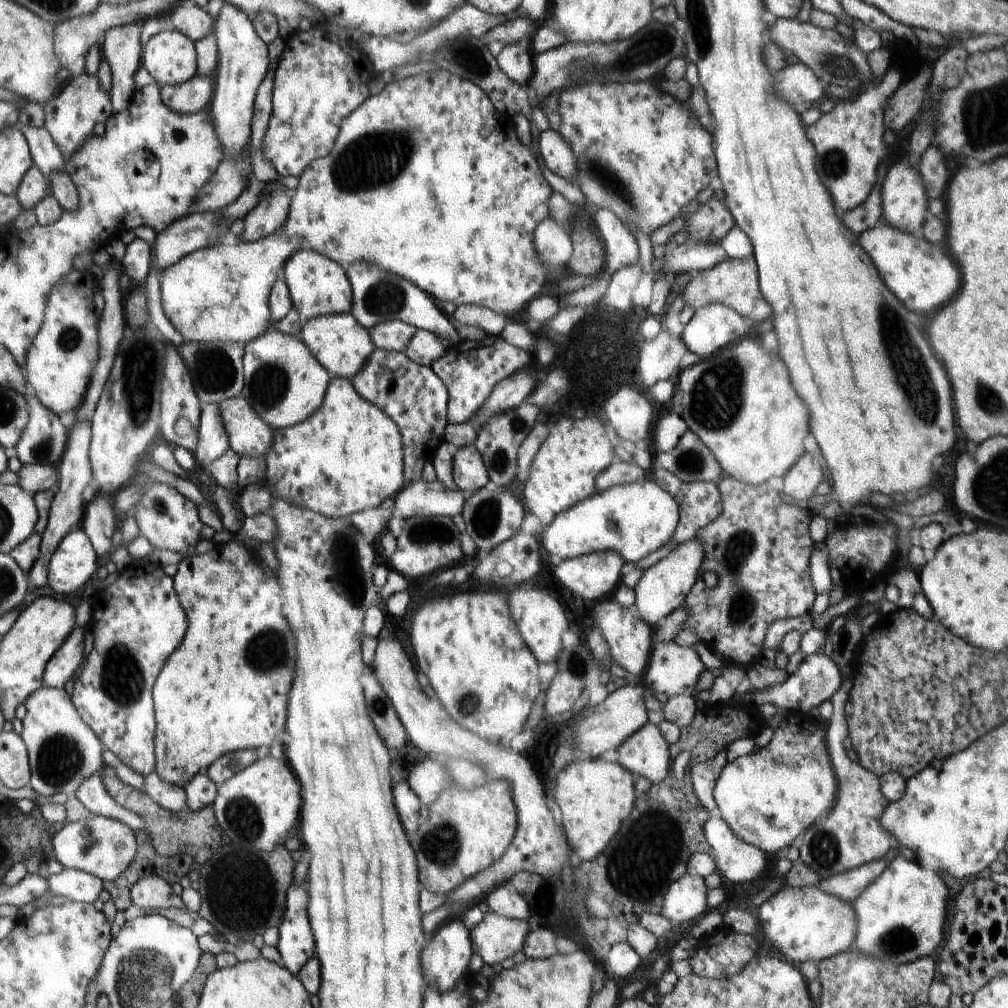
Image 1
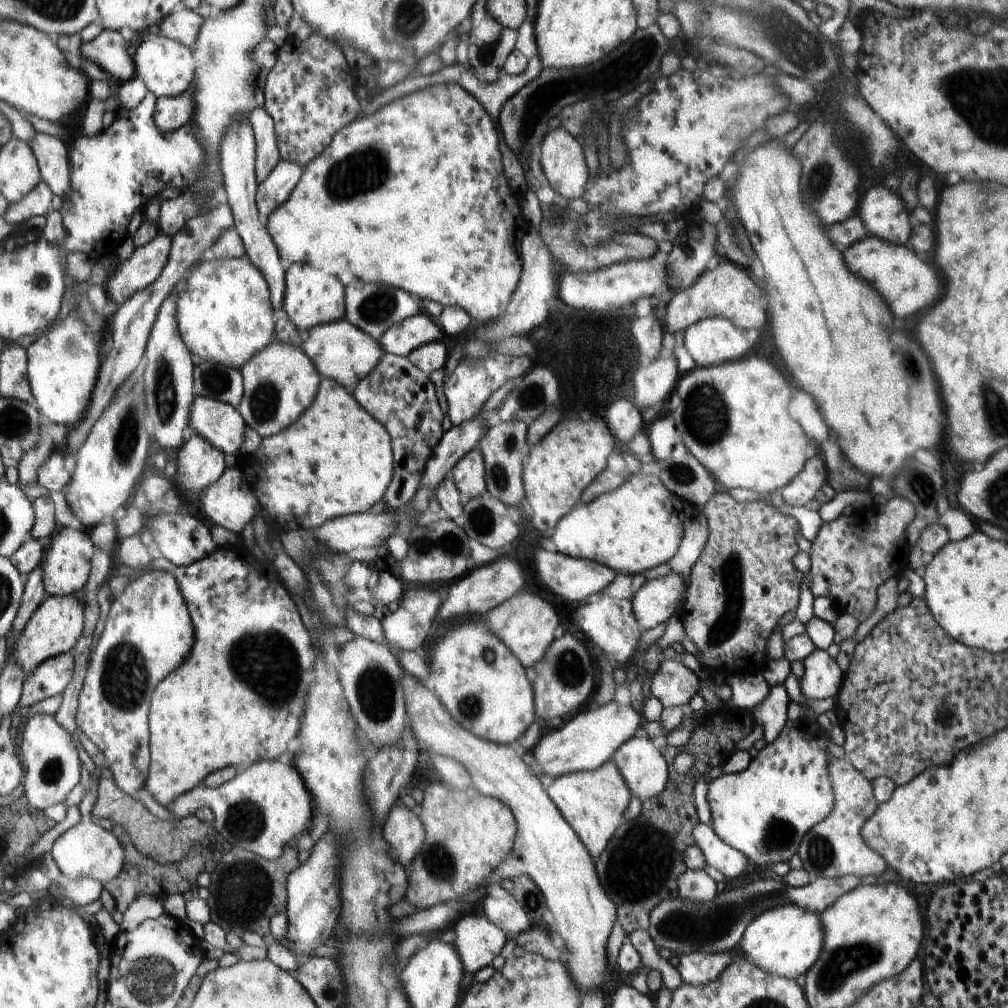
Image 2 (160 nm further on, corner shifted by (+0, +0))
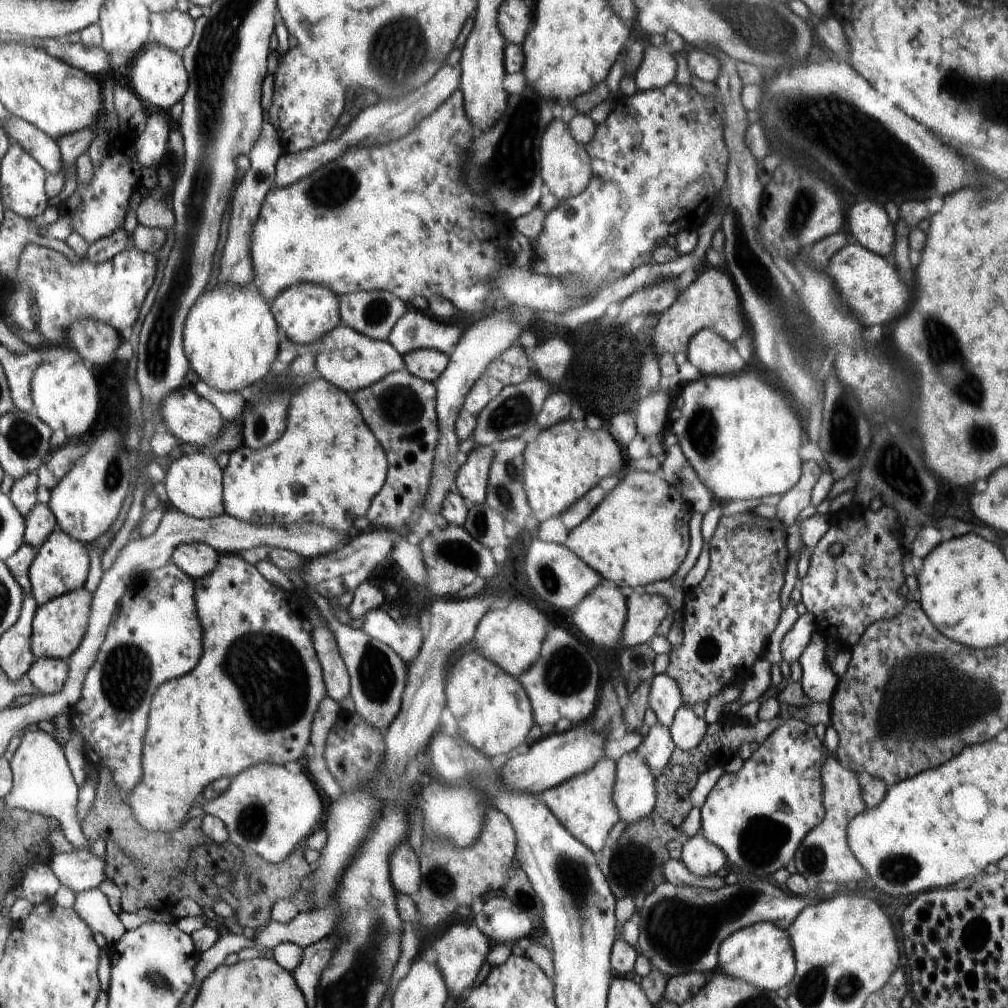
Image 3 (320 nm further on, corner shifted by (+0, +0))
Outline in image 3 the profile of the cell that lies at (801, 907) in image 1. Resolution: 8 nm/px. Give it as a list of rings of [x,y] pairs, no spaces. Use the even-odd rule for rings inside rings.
[[[756,923],[733,932],[718,947],[717,971],[744,981],[760,990],[776,991],[792,980],[795,971],[795,958],[789,944],[786,930],[774,924]]]

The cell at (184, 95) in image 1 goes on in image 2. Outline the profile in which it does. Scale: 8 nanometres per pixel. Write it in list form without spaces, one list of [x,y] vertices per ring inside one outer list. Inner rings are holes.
[[[184,95],[160,97],[155,107],[155,122],[161,133],[174,132],[184,126],[192,121],[195,112],[194,100]]]

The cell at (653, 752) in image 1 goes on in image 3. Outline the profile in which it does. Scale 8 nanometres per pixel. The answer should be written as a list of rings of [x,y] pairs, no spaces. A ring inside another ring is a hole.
[[[638,751],[624,754],[616,766],[612,800],[619,817],[629,825],[642,820],[654,810],[656,779]]]

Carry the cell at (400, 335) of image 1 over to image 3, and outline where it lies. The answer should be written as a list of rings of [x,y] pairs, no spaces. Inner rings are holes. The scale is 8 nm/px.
[[[409,310],[387,338],[401,355],[416,349],[434,349],[452,354],[467,331],[466,323],[444,322],[429,311]]]

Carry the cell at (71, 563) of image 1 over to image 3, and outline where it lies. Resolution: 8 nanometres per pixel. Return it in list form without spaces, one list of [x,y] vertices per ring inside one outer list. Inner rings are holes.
[[[57,528],[48,540],[42,544],[30,568],[31,594],[38,606],[46,605],[49,600],[62,596],[66,592],[82,589],[88,576],[88,546],[73,539],[69,534]]]

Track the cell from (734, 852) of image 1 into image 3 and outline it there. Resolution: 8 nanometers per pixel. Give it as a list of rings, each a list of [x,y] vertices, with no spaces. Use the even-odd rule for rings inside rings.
[[[701,831],[684,841],[680,861],[698,878],[716,875],[728,863],[724,851],[708,842]]]

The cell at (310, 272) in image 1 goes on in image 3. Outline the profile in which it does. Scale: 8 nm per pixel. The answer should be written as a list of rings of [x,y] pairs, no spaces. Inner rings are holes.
[[[314,284],[291,286],[276,297],[271,305],[271,313],[276,317],[276,322],[296,346],[316,344],[331,330],[336,329],[342,316],[338,314],[338,298],[334,296],[334,292],[330,292],[330,289],[324,286],[314,286]]]

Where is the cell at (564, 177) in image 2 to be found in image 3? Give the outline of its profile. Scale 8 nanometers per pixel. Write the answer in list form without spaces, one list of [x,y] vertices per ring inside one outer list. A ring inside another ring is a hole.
[[[561,118],[552,119],[541,138],[541,177],[543,184],[559,201],[580,194],[592,176],[591,158],[584,145],[570,135],[569,125]]]

